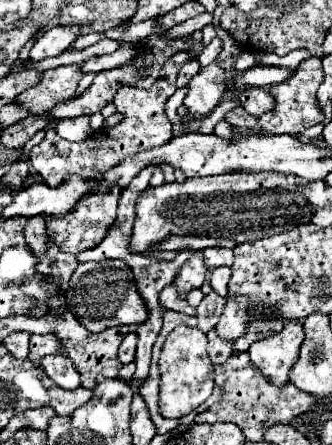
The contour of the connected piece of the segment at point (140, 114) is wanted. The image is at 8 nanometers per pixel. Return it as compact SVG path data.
M175 53L169 61L165 61L165 65L161 67L159 79L153 83L151 89L137 89L131 85L121 85L113 103L119 109L119 113L123 115L123 119L115 127L99 129L81 143L65 141L57 135L57 131L53 127L47 127L45 139L39 145L35 145L29 153L33 169L43 177L43 181L49 187L57 189L57 185L63 185L71 175L89 179L89 177L95 177L95 173L107 173L109 169L113 169L113 165L117 165L117 161L121 161L133 153L143 153L145 149L159 147L165 141L169 141L171 123L165 115L165 103L177 91L177 87L175 87L177 73L179 73L181 65L185 65L189 59L191 59L189 53Z

